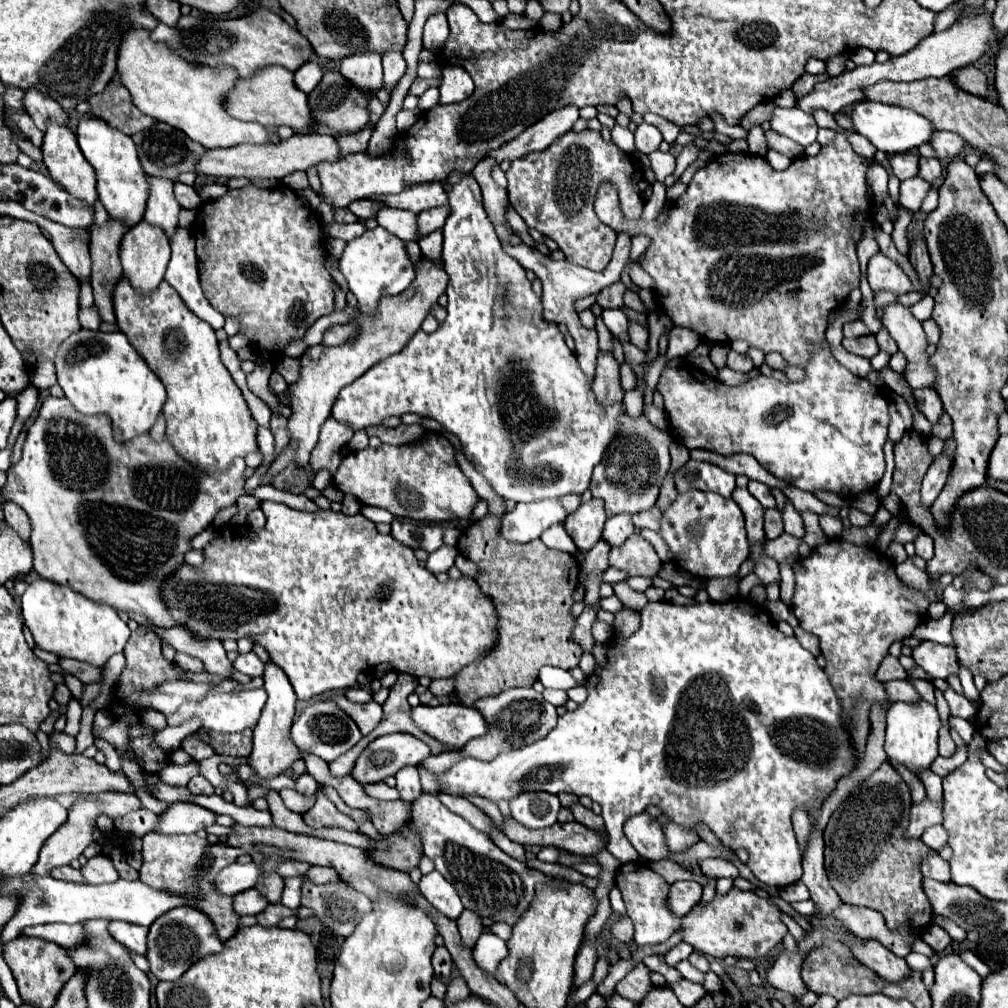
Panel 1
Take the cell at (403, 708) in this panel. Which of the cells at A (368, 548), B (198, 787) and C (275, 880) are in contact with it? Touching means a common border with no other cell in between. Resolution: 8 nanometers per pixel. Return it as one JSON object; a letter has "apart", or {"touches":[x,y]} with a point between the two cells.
{"A":{"touches":[408,674]},"B":"apart","C":"apart"}

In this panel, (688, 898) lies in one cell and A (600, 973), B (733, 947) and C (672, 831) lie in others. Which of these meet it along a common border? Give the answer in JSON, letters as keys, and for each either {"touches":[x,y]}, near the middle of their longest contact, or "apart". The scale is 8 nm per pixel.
{"A":"apart","B":{"touches":[690,910]},"C":"apart"}

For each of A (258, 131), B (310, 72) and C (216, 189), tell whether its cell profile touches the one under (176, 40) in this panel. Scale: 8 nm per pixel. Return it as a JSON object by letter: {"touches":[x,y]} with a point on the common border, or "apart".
{"A":{"touches":[191,61]},"B":{"touches":[301,65]},"C":"apart"}

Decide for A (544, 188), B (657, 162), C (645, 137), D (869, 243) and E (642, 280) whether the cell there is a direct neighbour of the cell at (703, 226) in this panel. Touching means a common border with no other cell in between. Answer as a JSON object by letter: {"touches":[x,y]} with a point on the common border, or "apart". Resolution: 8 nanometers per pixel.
{"A":{"touches":[618,205]},"B":"apart","C":"apart","D":{"touches":[856,248]},"E":{"touches":[648,275]}}

